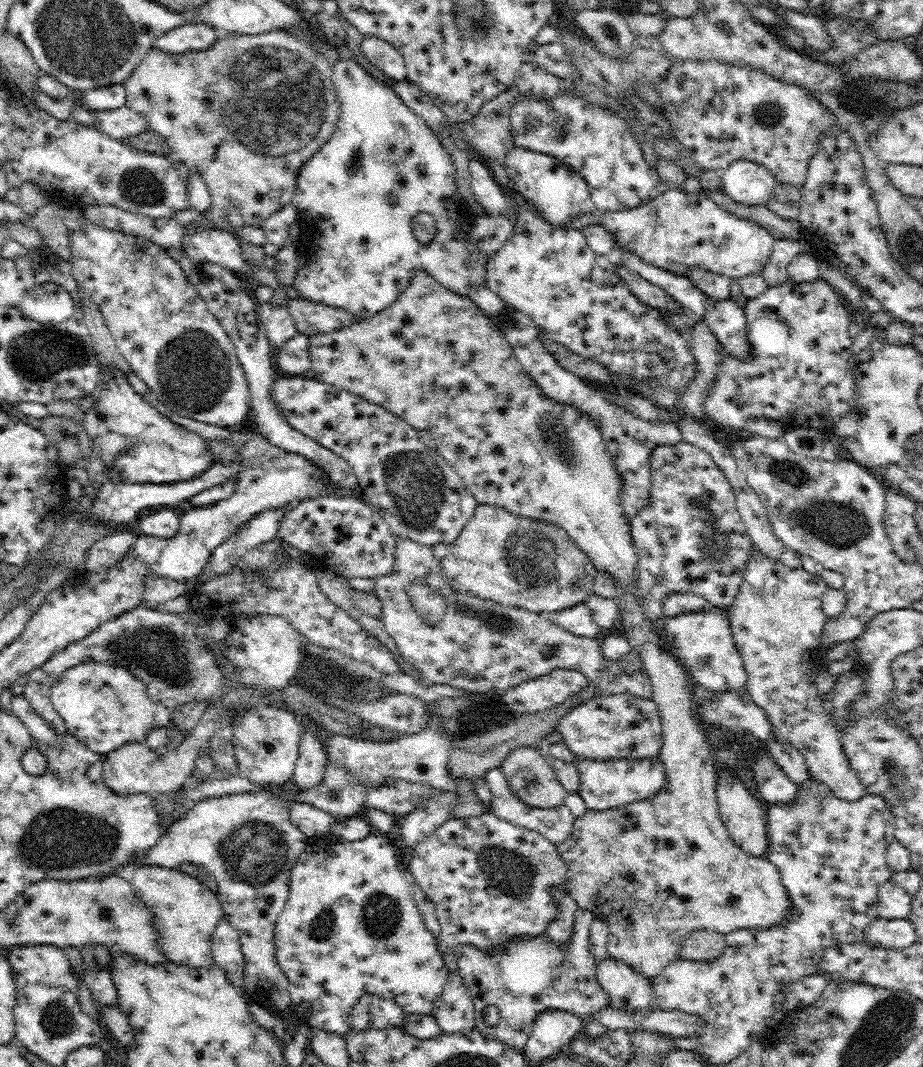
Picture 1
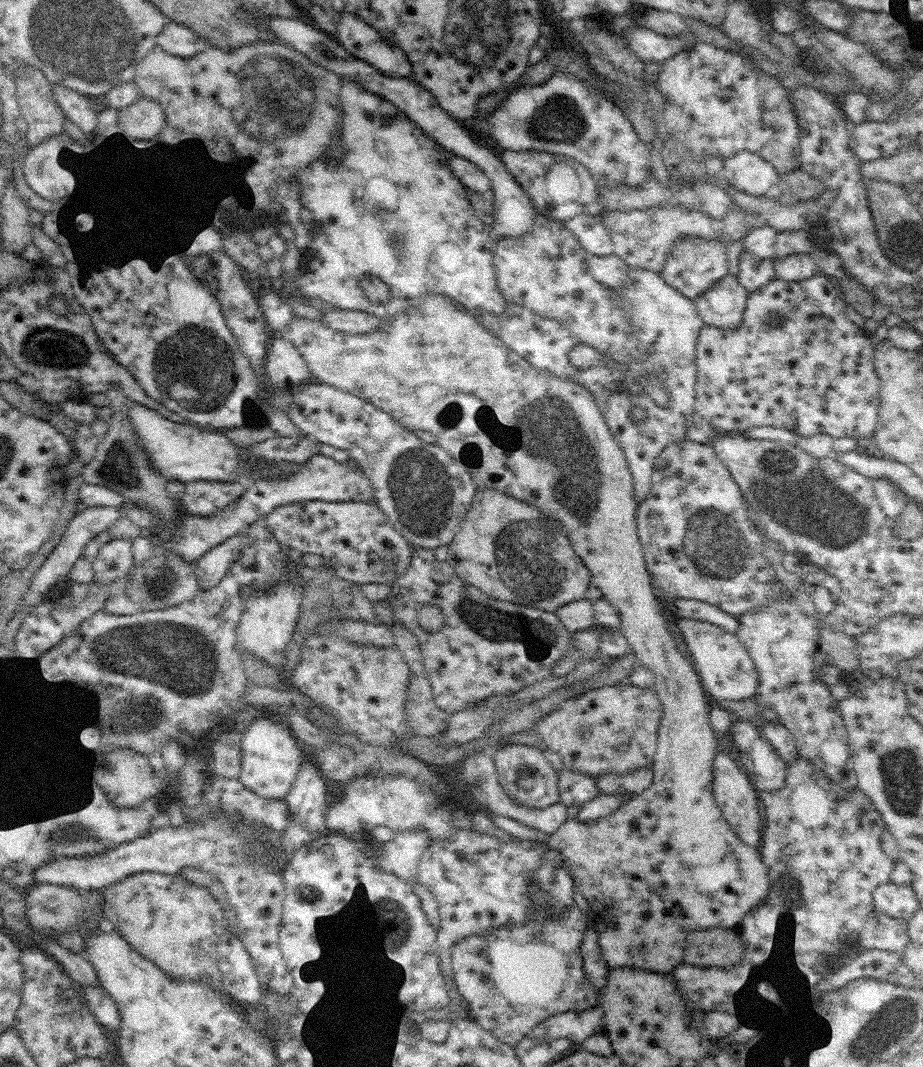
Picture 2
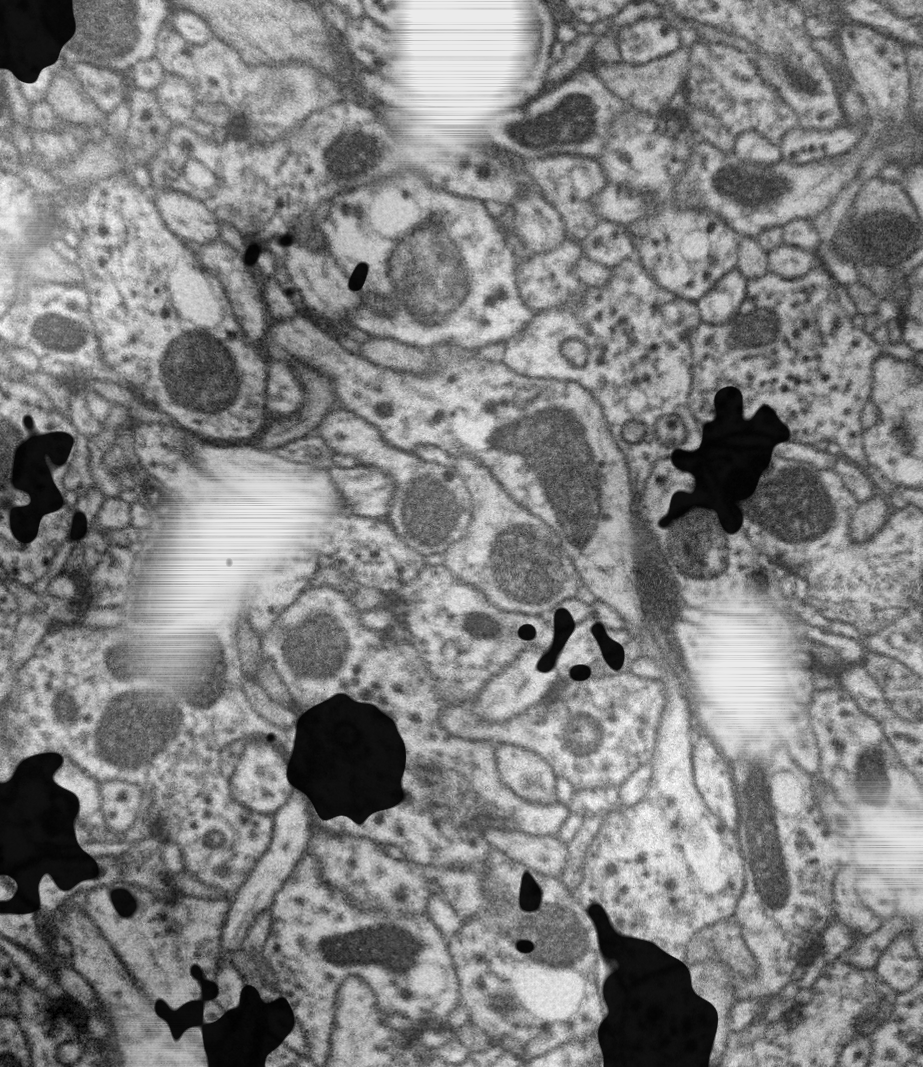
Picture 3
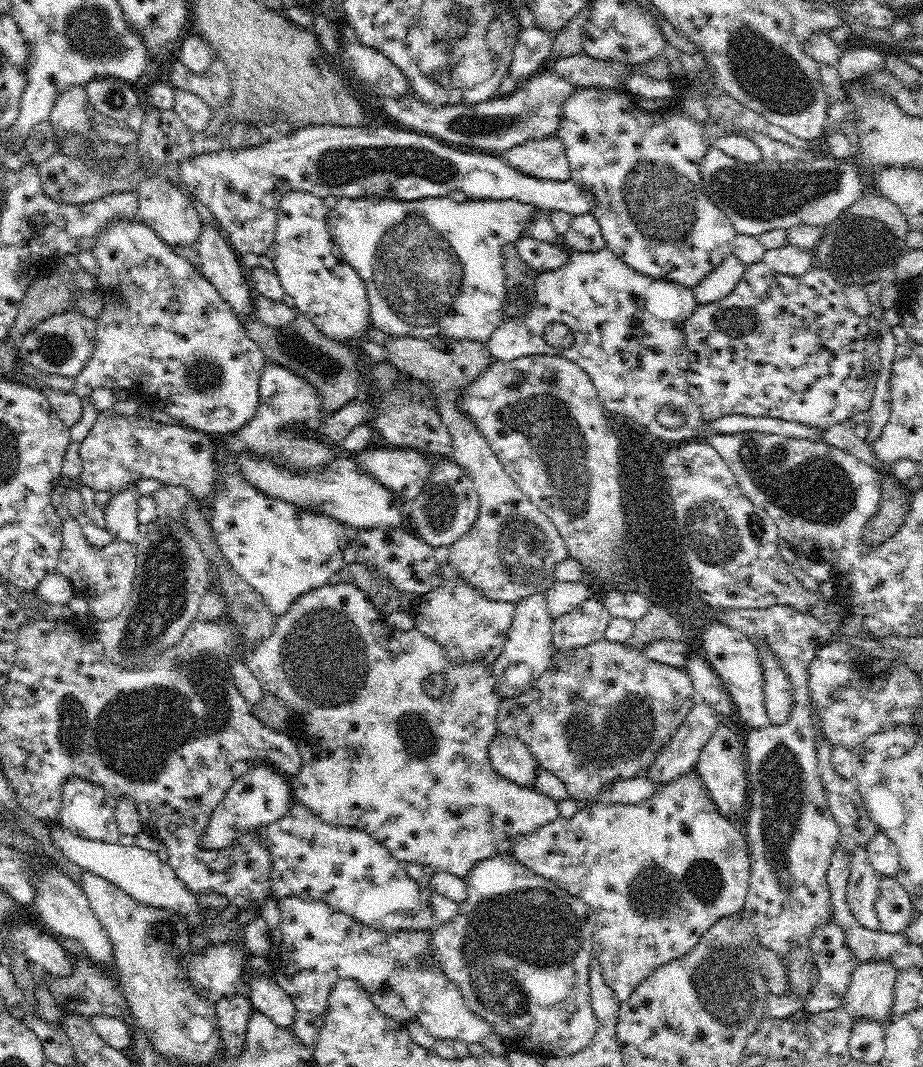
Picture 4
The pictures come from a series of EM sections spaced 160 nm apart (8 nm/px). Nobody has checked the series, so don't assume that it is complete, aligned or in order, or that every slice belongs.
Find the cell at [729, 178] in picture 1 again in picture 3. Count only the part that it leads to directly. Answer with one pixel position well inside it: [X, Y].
[750, 145]

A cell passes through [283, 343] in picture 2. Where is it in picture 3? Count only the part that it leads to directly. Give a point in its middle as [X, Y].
[285, 396]

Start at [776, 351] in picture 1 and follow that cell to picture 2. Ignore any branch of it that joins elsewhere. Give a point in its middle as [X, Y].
[798, 363]

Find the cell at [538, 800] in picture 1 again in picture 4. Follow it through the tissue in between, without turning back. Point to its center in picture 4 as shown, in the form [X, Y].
[512, 758]

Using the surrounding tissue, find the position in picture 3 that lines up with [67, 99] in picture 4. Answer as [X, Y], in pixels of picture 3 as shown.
[59, 80]

